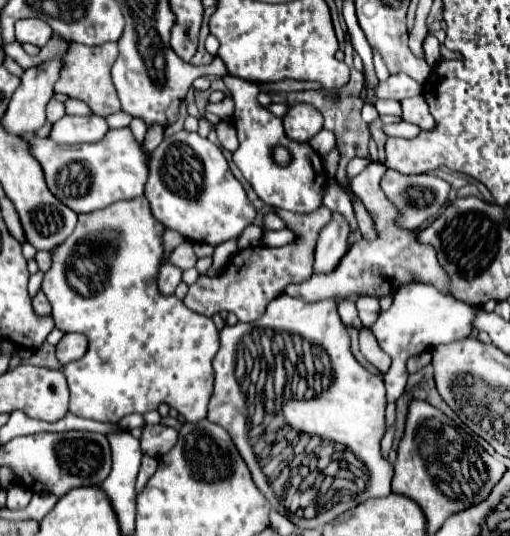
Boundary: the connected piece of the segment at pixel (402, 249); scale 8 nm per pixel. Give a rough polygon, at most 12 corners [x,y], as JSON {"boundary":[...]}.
{"boundary":[[382,164],[350,182],[378,238],[356,242],[338,270],[284,294],[304,302],[394,294],[406,282],[448,294],[434,248],[394,224]]}

